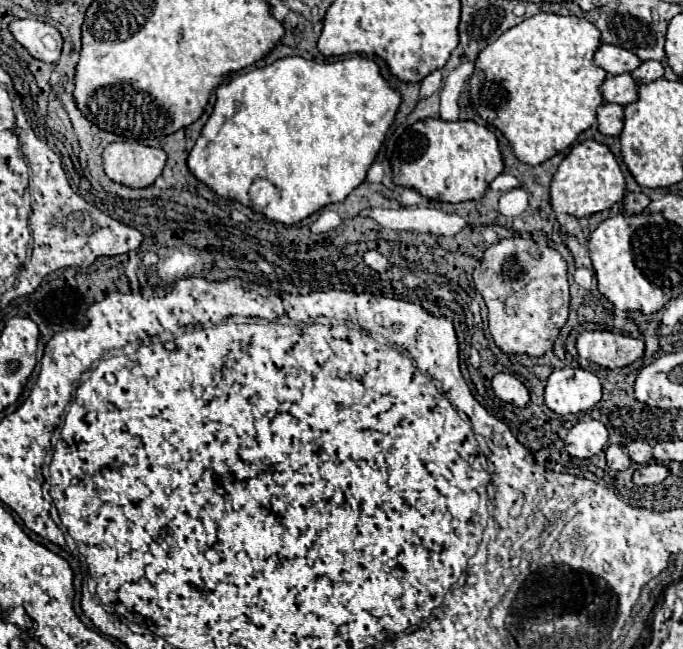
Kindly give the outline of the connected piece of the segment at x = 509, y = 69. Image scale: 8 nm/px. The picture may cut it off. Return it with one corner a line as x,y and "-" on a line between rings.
538,13
538,15
530,17
530,19
524,19
520,25
508,29
508,31
506,31
504,35
500,35
494,43
486,45
486,47
480,51
480,55
478,55
478,59
476,59
474,73
472,73
472,77
470,77
470,95
472,95
472,101
474,101
480,117
482,117
486,123
494,125
496,129
500,129
500,131
504,133
504,137
506,137
506,139
510,141
510,145
512,145
512,153
514,153
520,161
524,161
524,163
528,163
528,165
540,165
540,163
548,161
550,157
566,151
566,149
578,139
578,135
580,135
582,131
586,131
586,129
590,129
592,125
596,125
598,107
604,105
600,87
602,87
602,83
604,83
604,79
606,79
606,71
604,71
602,67
594,65
594,53
598,51
598,47
600,47
600,29
598,29
594,23
590,23
588,19
584,19
584,17
574,17
574,15
560,17
560,15
554,15
554,13

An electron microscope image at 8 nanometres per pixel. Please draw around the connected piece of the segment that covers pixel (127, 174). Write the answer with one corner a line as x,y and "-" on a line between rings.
116,141
102,153
106,175
128,187
148,187
162,173
166,151
160,147
146,147
140,143

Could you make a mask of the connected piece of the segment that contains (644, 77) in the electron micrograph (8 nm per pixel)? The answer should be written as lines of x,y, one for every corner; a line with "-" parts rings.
644,61
636,71
632,71
632,75
640,83
652,83
652,81
664,77
664,67
660,61

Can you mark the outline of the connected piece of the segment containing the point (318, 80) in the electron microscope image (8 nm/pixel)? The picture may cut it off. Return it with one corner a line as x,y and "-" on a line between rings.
354,55
334,63
314,63
304,57
278,59
216,89
214,111
188,155
188,167
220,197
236,199
272,221
298,225
324,205
344,201
364,183
400,103
402,95
368,57

